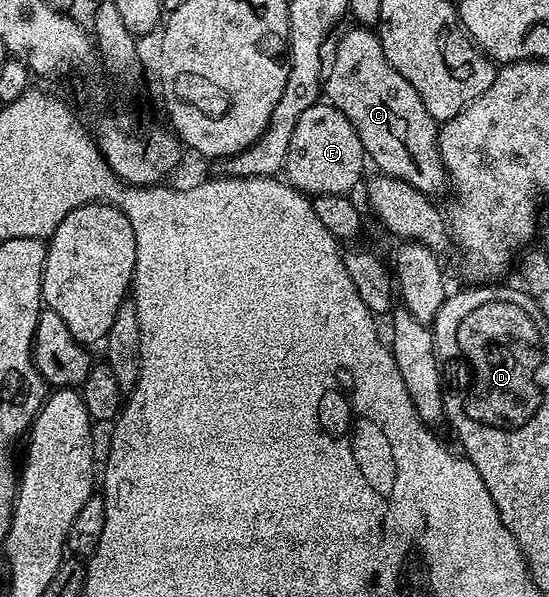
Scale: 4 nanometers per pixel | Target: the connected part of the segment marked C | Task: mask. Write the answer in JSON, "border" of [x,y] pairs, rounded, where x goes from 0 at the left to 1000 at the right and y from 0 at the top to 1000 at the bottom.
{"border":[[[641,45],[614,69],[614,84],[607,89],[607,104],[597,104],[596,121],[588,129],[588,162],[601,176],[608,176],[632,199],[639,199],[639,213],[647,213],[647,226],[654,226],[654,240],[661,240],[667,265],[689,276],[692,288],[705,296],[734,300],[770,323],[794,327],[803,315],[812,315],[814,291],[803,271],[803,255],[796,250],[796,218],[800,206],[770,179],[770,166],[763,166],[763,152],[719,119],[712,106],[705,106],[705,92],[698,92],[694,64],[672,45]]]}

